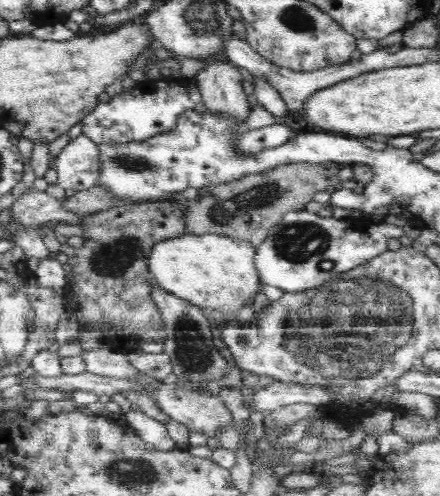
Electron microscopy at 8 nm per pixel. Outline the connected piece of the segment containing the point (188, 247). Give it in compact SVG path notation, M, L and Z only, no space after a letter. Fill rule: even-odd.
M220 234L183 235L154 246L150 256L150 273L158 286L168 294L187 300L192 306L207 312L219 310L227 317L232 317L240 308L253 305L257 294L263 291L261 286L265 282L258 271L257 254L257 245L248 240Z

